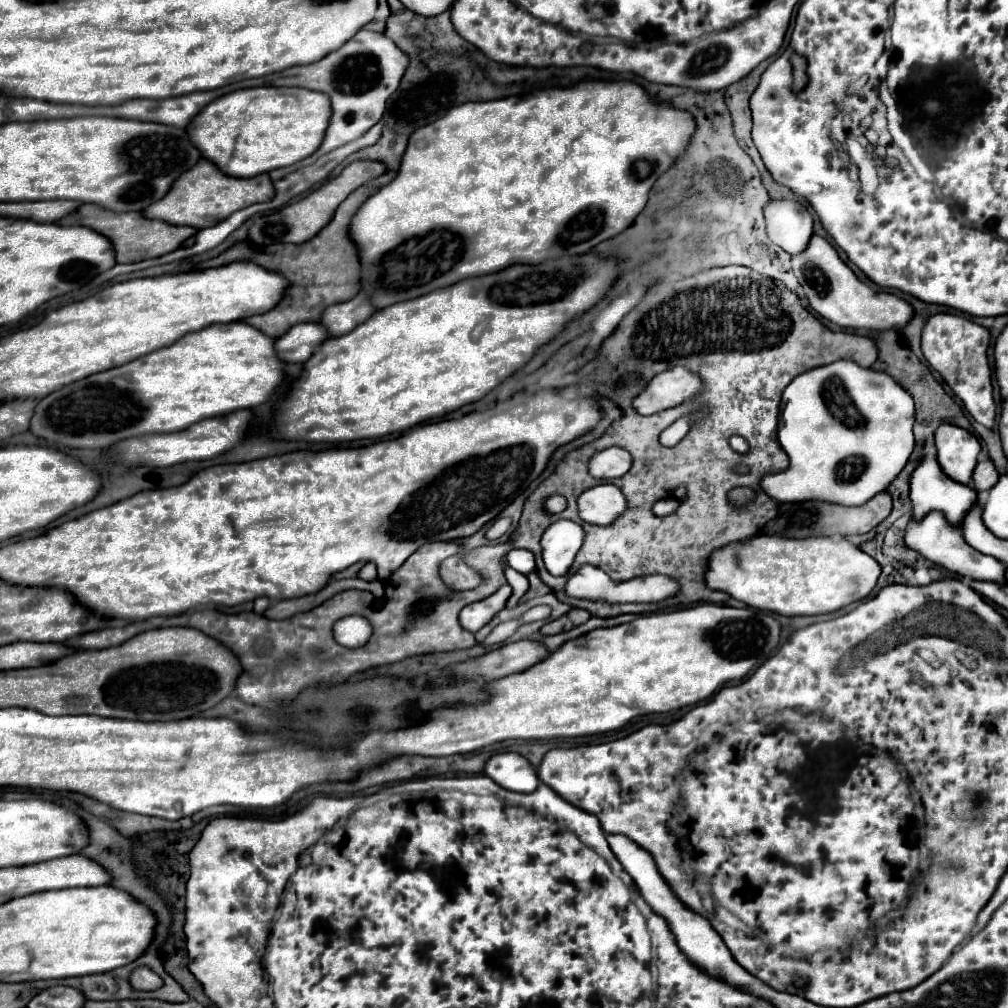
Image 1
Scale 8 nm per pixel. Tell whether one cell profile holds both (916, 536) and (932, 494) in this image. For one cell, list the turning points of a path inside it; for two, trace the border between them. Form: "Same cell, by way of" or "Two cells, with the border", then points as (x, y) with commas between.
Two cells, with the border (911, 519), (919, 522), (922, 521), (922, 518), (926, 517), (926, 514), (941, 512), (949, 525), (961, 529)

